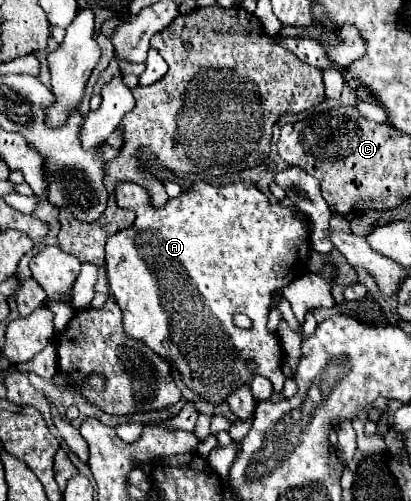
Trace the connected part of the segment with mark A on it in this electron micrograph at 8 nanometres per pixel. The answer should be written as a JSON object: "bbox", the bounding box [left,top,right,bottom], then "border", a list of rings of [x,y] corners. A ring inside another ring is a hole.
{"bbox":[106,180,308,404],"border":[[[128,180],[118,182],[115,197],[119,207],[136,212],[134,224],[116,232],[106,242],[108,282],[122,310],[124,332],[174,364],[182,382],[206,402],[220,404],[242,384],[252,382],[254,374],[246,368],[246,360],[254,360],[256,374],[266,376],[274,392],[280,394],[286,380],[282,374],[284,350],[278,334],[268,330],[268,312],[274,292],[302,276],[308,264],[308,216],[300,210],[292,212],[288,206],[272,204],[248,180],[226,186],[194,182],[190,188],[182,188],[178,198],[168,198],[164,208],[150,206],[148,192]],[[234,312],[248,314],[252,320],[250,330],[242,330],[232,322]]]}

